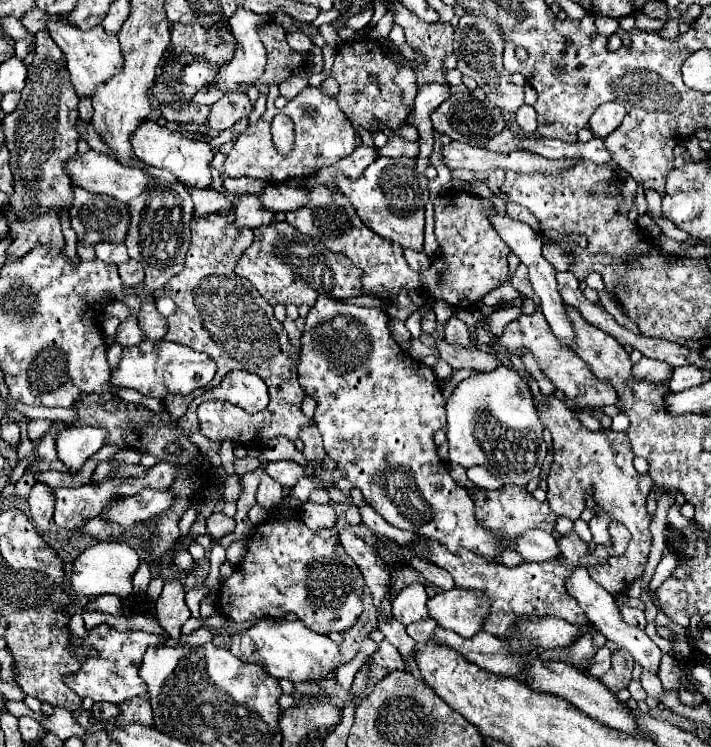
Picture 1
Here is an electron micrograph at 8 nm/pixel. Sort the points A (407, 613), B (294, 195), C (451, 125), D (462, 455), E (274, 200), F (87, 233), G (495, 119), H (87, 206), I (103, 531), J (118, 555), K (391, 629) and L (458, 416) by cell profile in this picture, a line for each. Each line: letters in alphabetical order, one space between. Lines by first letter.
A
B E
C G
D L
F H
I
J
K

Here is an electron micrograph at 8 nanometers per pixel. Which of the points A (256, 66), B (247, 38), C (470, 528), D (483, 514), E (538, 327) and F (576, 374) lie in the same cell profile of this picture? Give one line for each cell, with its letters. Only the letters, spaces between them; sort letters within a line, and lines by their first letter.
A B
C
D
E F

